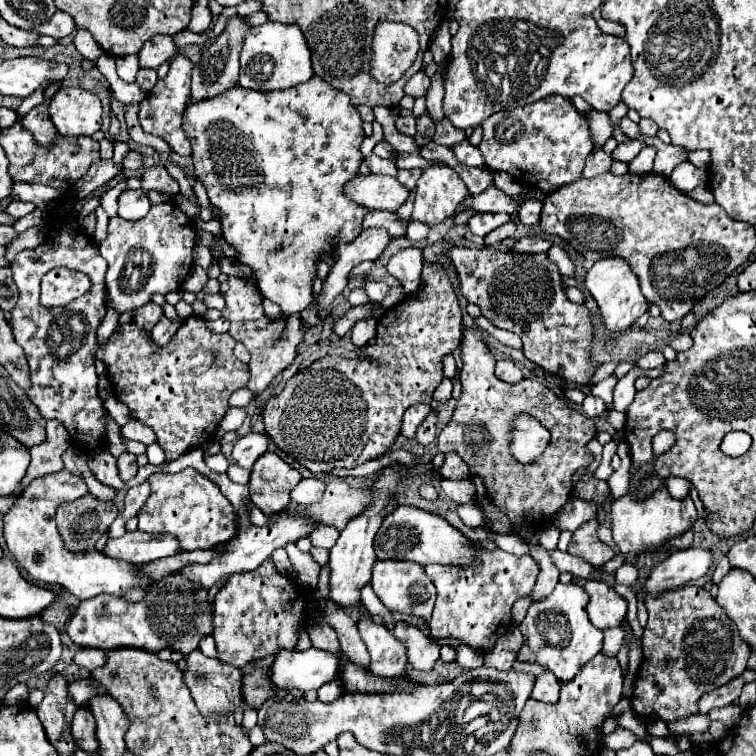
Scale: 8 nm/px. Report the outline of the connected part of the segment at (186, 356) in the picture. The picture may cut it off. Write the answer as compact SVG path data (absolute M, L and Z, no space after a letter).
M188 317L182 323L182 327L176 331L176 335L170 339L168 345L156 347L152 343L152 339L146 337L144 329L140 329L134 321L130 321L130 323L122 325L120 329L116 329L104 345L98 345L96 359L104 361L104 365L106 365L114 395L122 403L128 405L128 409L132 411L132 417L136 421L140 421L156 431L156 437L158 437L156 443L164 449L166 461L174 461L188 449L210 443L214 439L218 423L222 421L224 413L230 407L228 405L230 395L236 389L246 387L246 383L250 379L250 369L246 363L242 363L234 357L234 353L232 353L234 343L236 341L228 333L220 333L220 335L212 333L206 329L202 319Z

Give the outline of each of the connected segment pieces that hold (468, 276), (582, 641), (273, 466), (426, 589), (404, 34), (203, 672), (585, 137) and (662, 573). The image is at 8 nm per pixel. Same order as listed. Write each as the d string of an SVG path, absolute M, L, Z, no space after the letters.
M452 247L448 257L458 271L462 295L470 303L478 305L482 315L494 327L518 333L524 341L524 357L528 361L570 383L590 383L598 369L598 365L590 359L594 329L592 315L586 305L576 305L566 297L566 285L558 267L546 253L524 255L494 247Z
M558 583L548 599L532 603L526 619L520 623L522 633L526 633L526 641L518 653L518 661L538 663L550 669L558 681L574 679L574 673L600 653L604 637L594 629L594 625L590 625L590 619L586 617L586 601L586 591L580 585Z
M264 453L252 467L248 491L252 503L266 515L278 515L290 505L290 491L302 475L276 453Z
M376 561L372 567L372 581L370 581L374 593L380 597L380 601L390 609L422 619L430 619L436 599L436 589L430 577L426 575L424 567L412 561Z
M384 21L378 23L372 35L372 59L370 59L370 77L376 77L378 83L390 85L396 83L404 71L414 63L416 53L418 53L418 33L404 23L394 23L394 21Z
M196 649L196 653L190 653L190 657L186 657L186 671L184 671L184 683L188 685L192 699L198 703L198 709L204 715L214 715L214 713L234 713L240 705L242 705L242 695L240 695L240 687L242 687L242 675L240 669L226 665L224 661L206 657L200 653L200 649Z
M546 97L534 105L518 107L510 113L494 113L484 123L484 139L478 145L486 167L492 171L506 171L518 183L540 187L544 193L568 185L582 177L584 161L594 149L588 119L580 115L564 97Z
M688 547L674 551L656 569L652 569L642 591L660 593L666 589L684 587L700 577L704 577L712 565L712 551L706 547Z

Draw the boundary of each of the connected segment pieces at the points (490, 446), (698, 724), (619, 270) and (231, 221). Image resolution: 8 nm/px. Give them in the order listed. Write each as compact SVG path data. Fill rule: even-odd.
M464 329L462 331L462 397L456 403L456 411L452 415L452 421L438 437L438 449L440 453L456 453L460 459L470 467L470 481L476 485L476 505L484 511L486 517L486 529L498 535L516 535L522 537L522 531L526 529L540 529L548 523L552 523L554 515L562 505L568 501L572 493L572 477L578 469L588 467L592 463L592 453L588 451L588 441L596 435L594 421L574 409L570 409L562 399L558 399L548 387L544 387L536 379L522 379L520 383L504 383L494 375L496 359L492 351L486 347L486 341L482 337L480 329ZM528 413L536 417L552 435L550 445L544 449L540 457L536 457L530 463L518 463L512 457L510 451L510 421L520 415Z
M690 715L686 719L670 723L668 727L674 733L690 733L690 735L692 733L704 733L710 727L710 719L708 719L708 715Z
M608 257L596 261L592 269L586 273L586 289L592 293L598 307L602 307L602 317L608 333L628 329L648 309L648 301L640 291L638 277L634 275L632 267L620 257Z
M314 75L310 81L296 85L294 89L286 89L286 91L248 91L242 87L234 87L230 93L224 93L222 97L212 97L210 101L200 101L198 105L188 105L186 113L184 113L184 131L192 143L194 175L202 181L210 203L218 207L220 223L222 223L222 237L226 239L228 245L232 245L238 251L236 259L254 271L262 297L278 303L282 307L284 315L303 311L313 300L312 283L317 276L316 264L321 261L322 254L332 253L338 243L354 241L360 235L362 219L368 213L368 209L354 203L344 193L344 185L350 179L354 179L356 175L360 175L360 163L364 159L360 153L360 145L364 141L364 131L362 131L362 119L358 115L358 109L350 103L350 97L346 93L334 89L332 85L326 85L324 79Z

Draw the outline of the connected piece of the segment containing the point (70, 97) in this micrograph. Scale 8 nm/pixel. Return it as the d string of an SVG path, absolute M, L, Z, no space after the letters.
M60 87L48 105L48 115L64 137L90 137L102 125L100 99L82 87Z

